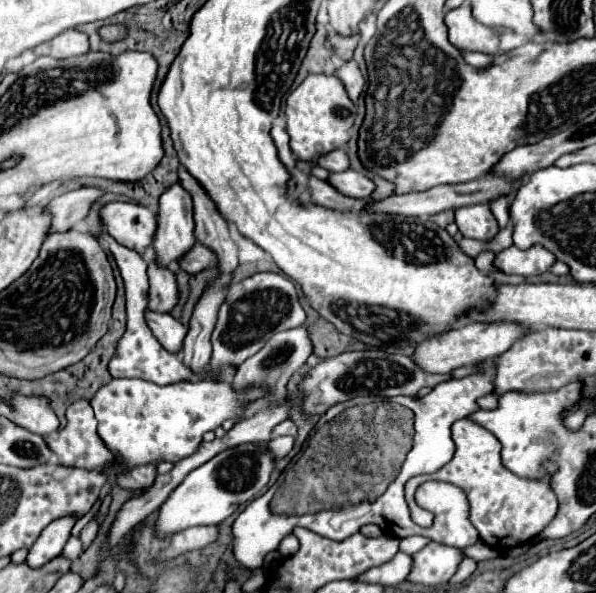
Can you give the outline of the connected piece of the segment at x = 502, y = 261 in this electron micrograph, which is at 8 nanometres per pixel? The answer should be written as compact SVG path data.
M508 247L500 251L494 259L496 267L504 271L506 275L540 275L552 267L556 257L544 249L544 247L530 247L530 249L518 249L518 247Z

